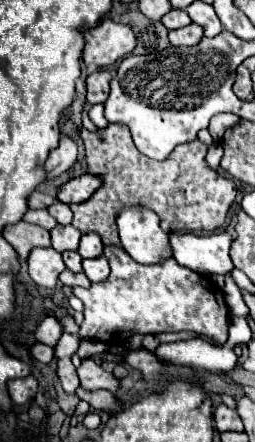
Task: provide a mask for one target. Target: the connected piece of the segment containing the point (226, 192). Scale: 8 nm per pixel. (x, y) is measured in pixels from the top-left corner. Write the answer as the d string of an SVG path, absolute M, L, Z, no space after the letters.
M115 122L103 130L89 132L79 128L79 136L85 144L87 154L87 172L99 176L103 184L93 192L87 202L71 204L73 210L73 226L87 232L97 232L103 244L119 244L115 216L123 206L147 206L151 208L159 220L163 232L191 232L191 230L215 230L225 222L229 206L237 196L235 182L223 178L217 170L209 168L205 162L207 146L201 140L193 140L177 146L169 160L157 162L149 160L141 154L133 140L131 132L125 124Z

